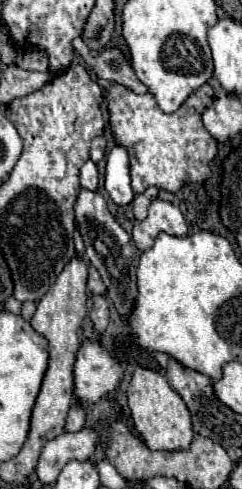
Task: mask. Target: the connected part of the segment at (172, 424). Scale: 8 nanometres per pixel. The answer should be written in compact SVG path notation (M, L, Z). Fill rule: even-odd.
M137 367L131 383L127 387L127 403L131 409L131 419L145 441L145 445L153 451L179 451L187 449L191 439L193 439L193 425L191 425L191 415L179 393L175 393L167 379L151 369Z

